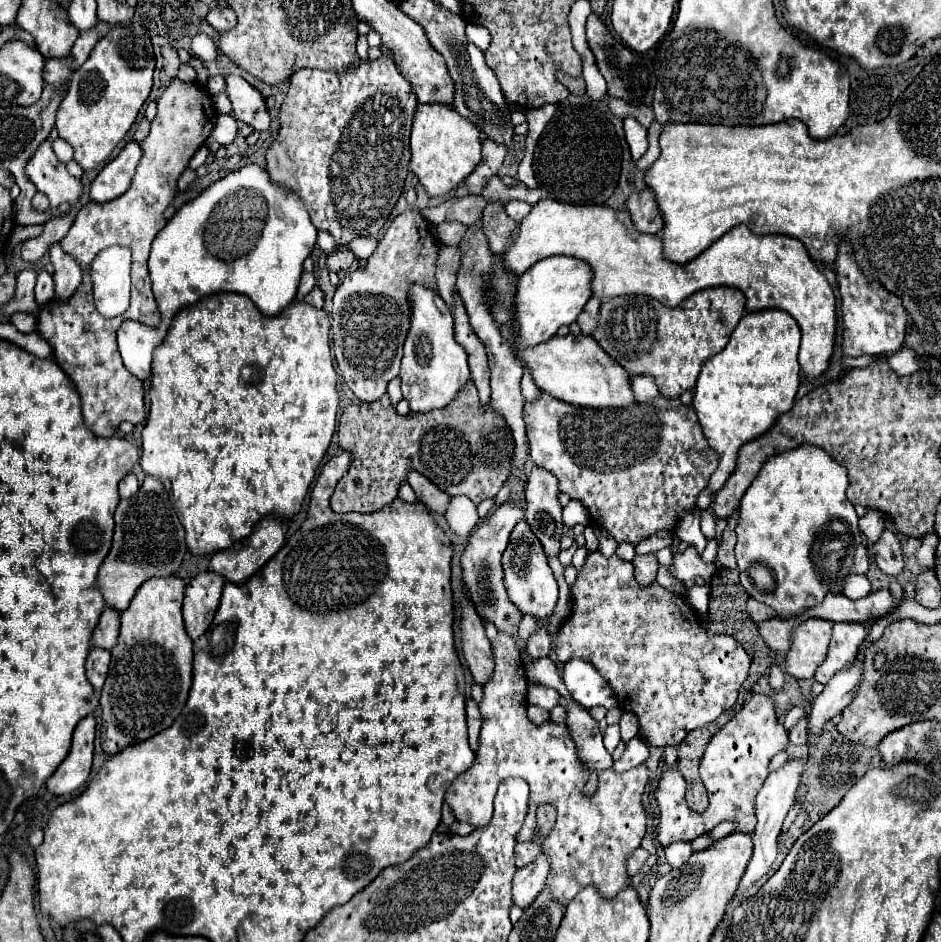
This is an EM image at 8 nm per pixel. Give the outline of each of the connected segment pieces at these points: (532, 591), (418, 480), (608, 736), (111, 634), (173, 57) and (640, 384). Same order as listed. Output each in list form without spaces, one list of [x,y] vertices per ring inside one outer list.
[[[521,520],[513,532],[507,550],[503,552],[503,578],[505,578],[505,590],[509,594],[509,600],[517,606],[521,614],[531,614],[537,618],[537,630],[527,640],[527,654],[531,658],[548,657],[553,646],[553,636],[549,632],[549,618],[557,604],[557,582],[553,578],[553,572],[547,564],[547,556],[541,548],[541,542],[531,532],[529,524]]]
[[[409,472],[407,474],[407,482],[411,484],[411,488],[415,490],[417,494],[417,500],[423,502],[431,512],[437,512],[437,514],[443,514],[451,496],[441,492],[433,482],[429,482],[423,474],[419,472]]]
[[[615,724],[615,726],[607,726],[607,730],[605,730],[605,734],[603,734],[603,740],[605,740],[605,748],[607,748],[607,752],[611,754],[611,752],[617,748],[617,744],[621,742],[619,726],[617,726],[617,724]]]
[[[105,606],[91,634],[91,646],[111,650],[117,644],[117,636],[119,636],[119,614],[113,612],[109,606]]]
[[[165,46],[163,50],[161,50],[161,54],[163,54],[163,70],[165,70],[165,74],[169,76],[169,78],[177,78],[177,68],[179,68],[179,56],[177,56],[177,50],[175,48],[169,48],[169,46]]]
[[[631,374],[631,382],[633,382],[635,398],[641,404],[651,404],[659,396],[659,388],[657,388],[657,384],[655,384],[655,380],[651,376],[635,376],[635,374]]]

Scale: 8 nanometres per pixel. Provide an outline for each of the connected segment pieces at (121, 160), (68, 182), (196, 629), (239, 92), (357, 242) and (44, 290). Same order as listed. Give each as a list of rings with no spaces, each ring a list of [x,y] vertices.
[[[129,140],[121,154],[115,160],[111,160],[93,180],[89,192],[91,200],[97,204],[105,204],[123,196],[129,190],[129,184],[133,182],[135,168],[141,158],[143,158],[141,146],[135,140]]]
[[[49,138],[41,144],[41,148],[37,148],[37,152],[27,162],[27,176],[37,186],[37,190],[49,198],[51,208],[57,208],[63,202],[73,204],[81,198],[81,180],[73,178],[67,172],[65,164],[57,160],[55,152],[51,150]]]
[[[201,572],[187,584],[183,600],[183,622],[187,634],[193,640],[207,632],[215,610],[219,608],[223,584],[225,580],[215,572]]]
[[[233,74],[225,76],[225,94],[233,104],[233,118],[249,124],[257,132],[269,128],[271,120],[265,100],[247,80]]]
[[[359,236],[359,238],[351,240],[349,244],[345,244],[343,248],[353,250],[353,252],[355,252],[355,256],[363,260],[363,258],[369,258],[369,256],[373,254],[375,246],[377,246],[377,240],[375,240],[375,238],[369,238],[369,236]]]
[[[39,272],[39,282],[37,282],[37,302],[45,304],[47,300],[51,300],[55,294],[55,284],[53,284],[53,276],[49,272]]]

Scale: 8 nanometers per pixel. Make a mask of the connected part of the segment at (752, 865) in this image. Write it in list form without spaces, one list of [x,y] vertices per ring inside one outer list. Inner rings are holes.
[[[789,760],[783,768],[771,772],[769,778],[765,780],[763,788],[759,790],[757,802],[755,802],[757,826],[755,826],[755,832],[753,832],[753,856],[749,860],[749,866],[747,866],[747,870],[745,870],[743,878],[741,878],[741,884],[739,884],[737,892],[747,890],[755,880],[759,880],[763,874],[767,874],[769,868],[771,868],[771,864],[775,862],[775,856],[777,856],[777,836],[781,834],[783,818],[787,816],[791,804],[795,802],[795,792],[797,792],[801,774],[803,774],[803,762]]]

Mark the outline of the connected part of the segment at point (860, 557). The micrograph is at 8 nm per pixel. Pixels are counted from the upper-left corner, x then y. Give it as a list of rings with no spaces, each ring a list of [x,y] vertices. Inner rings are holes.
[[[859,546],[855,550],[855,564],[853,564],[853,574],[867,574],[869,570],[869,560],[867,560],[867,550],[865,546]]]

